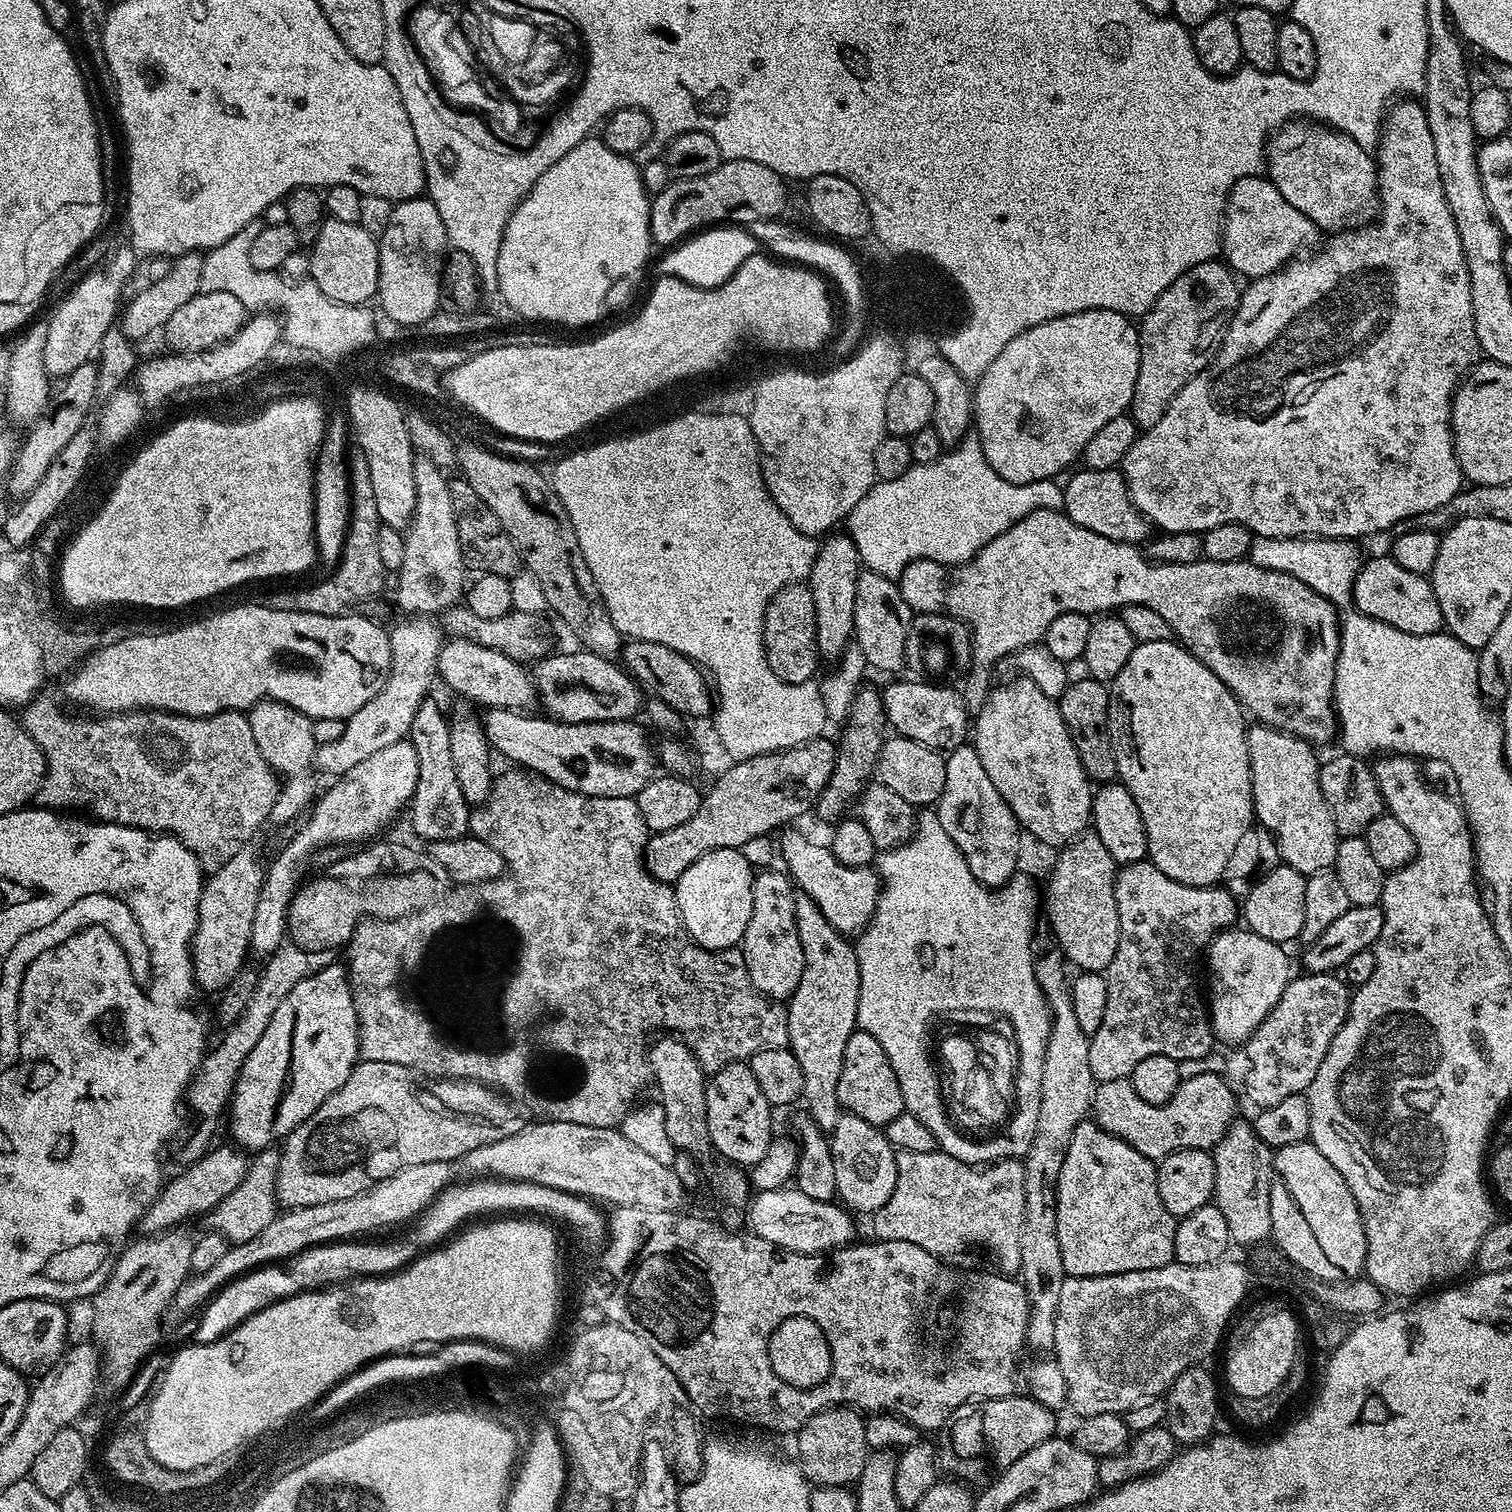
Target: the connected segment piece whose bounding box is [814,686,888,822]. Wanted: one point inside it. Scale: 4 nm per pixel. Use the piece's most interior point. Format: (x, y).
(858, 753)

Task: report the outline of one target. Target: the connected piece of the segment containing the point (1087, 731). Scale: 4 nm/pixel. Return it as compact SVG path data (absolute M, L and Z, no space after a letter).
M1073 679L1058 698L1060 713L1068 727L1070 738L1080 755L1084 773L1093 782L1112 782L1117 779L1116 762L1112 755L1112 739L1108 729L1108 689L1103 680Z

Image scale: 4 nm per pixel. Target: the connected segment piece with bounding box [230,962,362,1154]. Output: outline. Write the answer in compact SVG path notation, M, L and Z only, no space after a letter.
M336 962L329 964L332 964L329 968L317 967L313 976L298 982L298 986L282 998L278 1010L274 1010L274 1018L270 1018L270 1026L266 1026L266 1034L262 1034L262 1038L258 1038L258 1046L250 1050L236 1080L236 1091L230 1101L231 1139L249 1153L261 1152L263 1148L271 1148L283 1141L301 1122L310 1118L310 1114L314 1114L314 1110L318 1110L330 1094L341 1088L358 1063L362 1041L352 997L354 988L349 973L343 967L340 969Z

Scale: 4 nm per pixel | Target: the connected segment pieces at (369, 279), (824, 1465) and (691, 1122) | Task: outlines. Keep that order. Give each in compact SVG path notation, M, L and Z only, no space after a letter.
M331 218L325 219L322 230L318 230L318 238L311 244L308 256L307 275L326 294L326 298L334 298L334 302L343 304L369 303L368 299L375 297L380 291L378 274L380 273L380 245L377 237L372 236L360 223L338 222Z
M837 1405L835 1408L820 1411L800 1428L794 1438L798 1454L796 1462L809 1483L817 1487L822 1485L847 1487L860 1479L870 1455L864 1421L863 1415L857 1409Z
M664 1034L656 1039L660 1038L653 1042L652 1048L650 1044L647 1049L646 1063L654 1080L656 1076L656 1088L660 1091L658 1102L666 1114L666 1134L670 1134L670 1142L681 1153L703 1158L707 1152L713 1151L706 1126L706 1073L683 1040L672 1034Z

